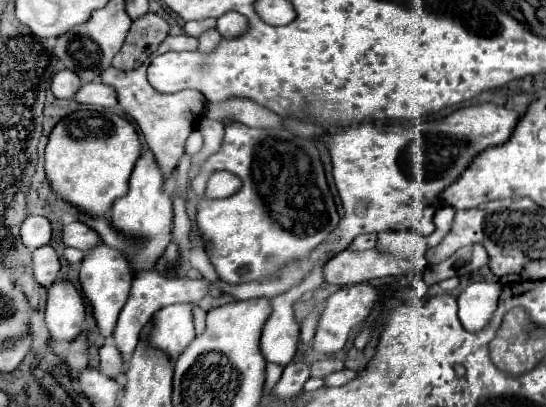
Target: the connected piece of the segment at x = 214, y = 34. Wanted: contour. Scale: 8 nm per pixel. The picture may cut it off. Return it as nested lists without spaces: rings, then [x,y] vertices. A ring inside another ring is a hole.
[[[210,30],[210,32],[202,34],[202,36],[200,36],[198,52],[202,52],[202,54],[210,54],[210,52],[216,50],[218,42],[220,42],[220,34],[218,34],[218,30]]]

